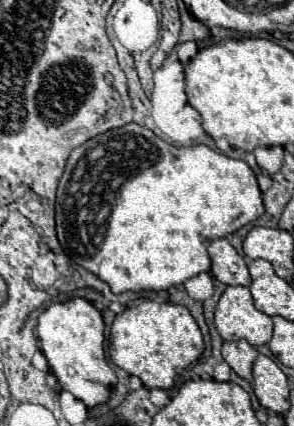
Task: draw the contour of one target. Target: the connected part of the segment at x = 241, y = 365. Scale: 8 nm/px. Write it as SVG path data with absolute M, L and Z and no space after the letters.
M245 339L239 341L225 341L223 343L223 361L229 363L229 367L243 379L251 381L251 367L257 357L257 349L249 345Z

